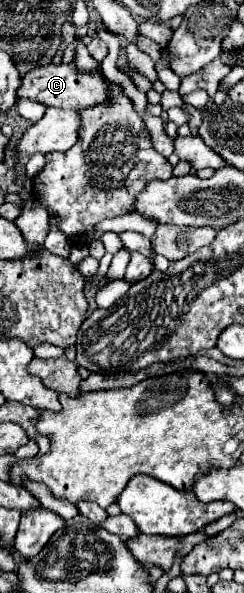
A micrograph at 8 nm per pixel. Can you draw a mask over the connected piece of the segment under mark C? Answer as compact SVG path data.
M46 64L38 66L26 76L22 76L20 88L18 88L18 98L28 98L34 102L40 102L44 106L56 106L56 108L72 108L80 110L84 106L96 106L106 102L106 84L100 74L92 72L80 72L72 64Z

